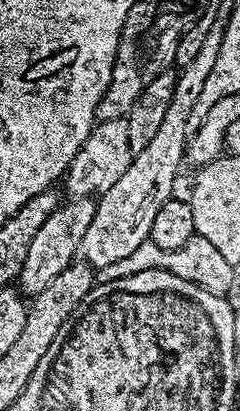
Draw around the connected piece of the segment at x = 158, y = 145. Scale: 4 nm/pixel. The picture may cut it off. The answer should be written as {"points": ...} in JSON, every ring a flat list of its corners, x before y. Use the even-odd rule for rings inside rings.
{"points":[[216,23,213,31,209,31,205,39,205,47,193,58,193,63,182,66,178,70,173,91,173,100,169,103,169,111,157,130,157,135,145,147,145,151,134,154,121,179,109,187,109,191,98,194,93,223,85,230,85,239,81,239,79,257,96,271,102,271,113,263,121,263,141,243,149,240,153,231,153,219,157,211,172,200,175,189,175,176,179,173,179,164,184,164,189,130,192,128,191,116,193,107,197,107,197,99,201,99,201,91,205,91,205,79,213,75,213,67,217,63,217,55,221,55,224,26]]}

